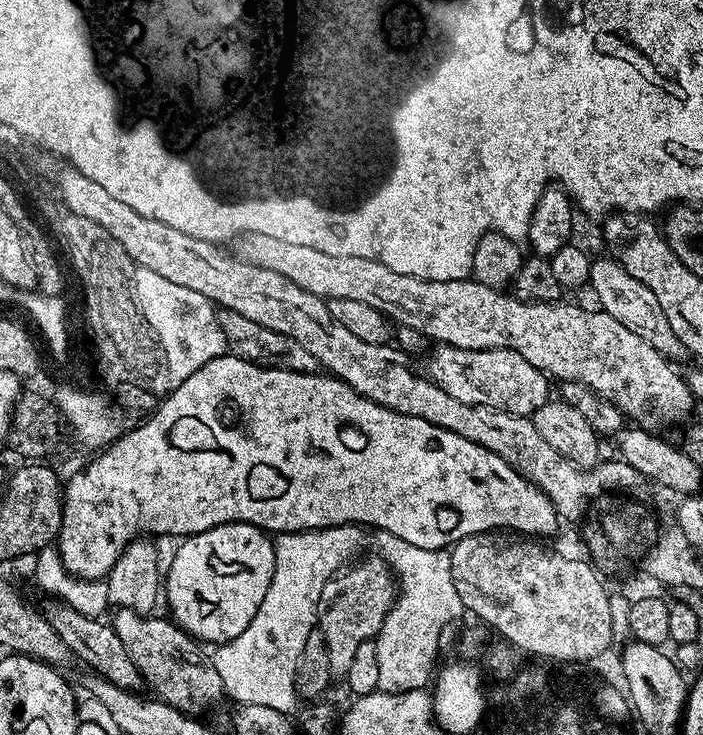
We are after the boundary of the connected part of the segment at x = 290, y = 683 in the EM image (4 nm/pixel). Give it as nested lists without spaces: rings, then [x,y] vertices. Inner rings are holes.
[[[339,524],[337,528],[317,528],[314,532],[289,532],[275,537],[274,578],[270,582],[270,590],[266,590],[266,598],[262,598],[262,606],[258,606],[258,614],[254,614],[254,622],[250,622],[250,626],[246,626],[246,630],[242,630],[238,638],[234,638],[228,644],[219,645],[215,649],[216,656],[214,652],[214,663],[224,683],[224,691],[229,697],[233,696],[236,704],[270,706],[270,710],[287,713],[293,711],[292,707],[298,703],[296,667],[306,638],[310,638],[318,624],[316,611],[322,586],[326,586],[326,582],[357,555],[355,552],[364,540],[364,532],[363,527],[355,524]]]

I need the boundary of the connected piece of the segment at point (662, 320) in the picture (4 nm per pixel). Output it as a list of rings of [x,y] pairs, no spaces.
[[[593,259],[591,288],[597,302],[600,303],[597,305],[606,314],[610,314],[610,318],[618,318],[618,322],[622,322],[626,330],[634,330],[638,338],[650,342],[650,346],[654,346],[663,356],[677,358],[676,356],[685,355],[684,343],[674,334],[674,330],[670,330],[670,322],[666,322],[666,318],[660,313],[658,298],[654,298],[654,290],[638,282],[634,274],[630,274],[620,265],[619,259]]]

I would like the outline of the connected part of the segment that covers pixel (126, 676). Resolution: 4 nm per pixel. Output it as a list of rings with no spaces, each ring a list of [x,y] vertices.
[[[52,603],[54,604],[46,608],[50,626],[54,626],[58,638],[62,638],[62,642],[66,642],[73,657],[77,661],[80,659],[88,667],[85,669],[91,670],[95,675],[103,677],[104,680],[108,680],[114,686],[127,692],[139,693],[145,687],[144,675],[138,670],[138,666],[134,666],[130,654],[126,654],[126,646],[122,646],[122,638],[118,638],[111,623],[80,614],[78,610],[72,609],[68,604]]]

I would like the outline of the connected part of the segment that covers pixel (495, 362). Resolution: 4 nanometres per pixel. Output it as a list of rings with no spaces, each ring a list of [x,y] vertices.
[[[436,344],[429,354],[423,371],[446,394],[461,403],[490,406],[494,410],[506,411],[512,415],[531,417],[550,400],[549,377],[538,371],[522,354],[509,348],[483,348],[466,350],[452,344]]]

